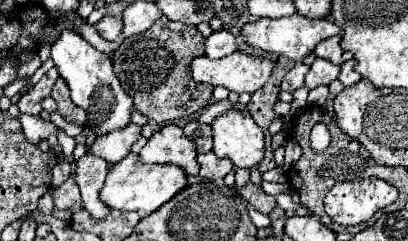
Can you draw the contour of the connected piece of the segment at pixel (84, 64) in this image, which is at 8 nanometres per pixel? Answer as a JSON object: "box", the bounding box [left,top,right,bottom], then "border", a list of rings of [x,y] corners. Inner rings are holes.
{"box":[52,32,134,138],"border":[[[62,32],[52,46],[52,60],[54,60],[54,66],[58,68],[58,74],[66,80],[70,88],[72,102],[86,112],[86,124],[92,128],[96,138],[108,132],[126,128],[130,124],[134,100],[122,90],[120,80],[114,74],[112,62],[108,56],[92,48],[80,34]],[[94,92],[96,92],[96,104],[94,104]]]}

